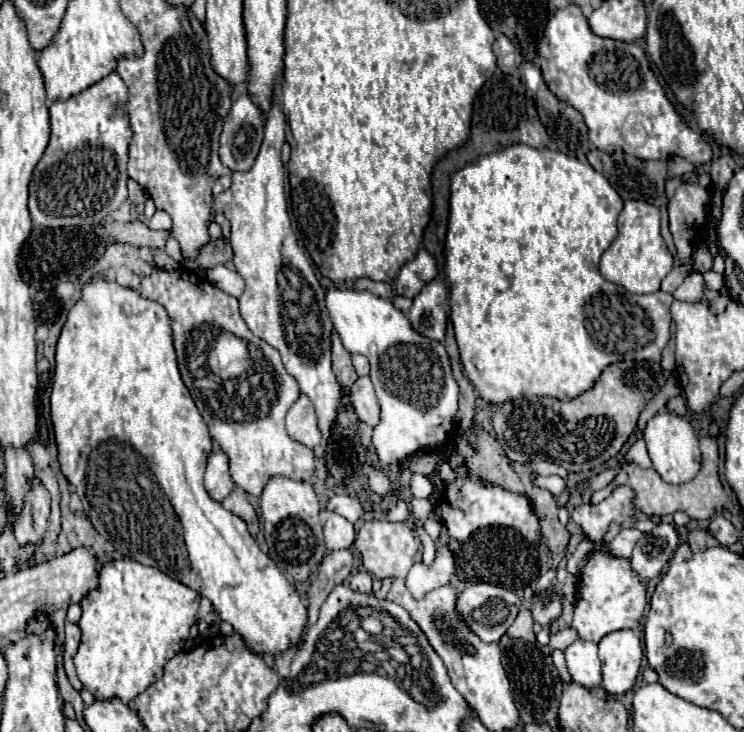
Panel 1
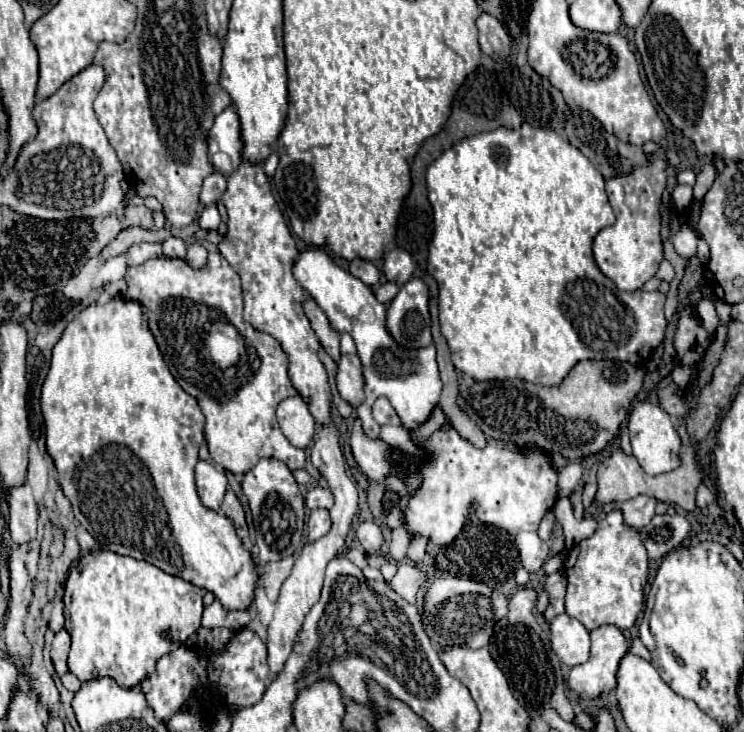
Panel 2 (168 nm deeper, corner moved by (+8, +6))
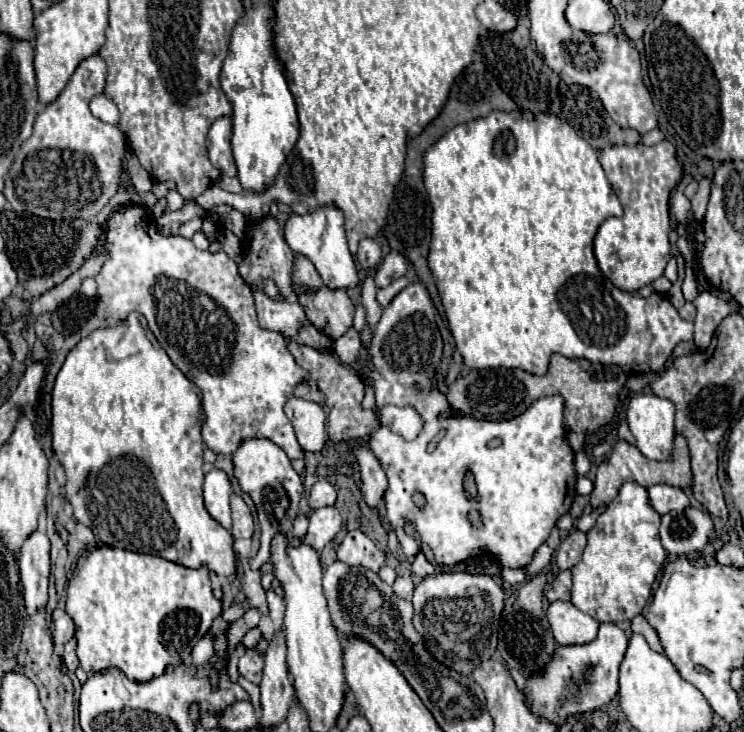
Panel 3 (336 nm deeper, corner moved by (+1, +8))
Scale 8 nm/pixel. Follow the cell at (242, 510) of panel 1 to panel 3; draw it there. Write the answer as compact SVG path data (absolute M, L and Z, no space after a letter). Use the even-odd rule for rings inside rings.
M237 494L231 496L231 510L233 510L233 536L235 538L251 538L253 516L241 496L237 496Z

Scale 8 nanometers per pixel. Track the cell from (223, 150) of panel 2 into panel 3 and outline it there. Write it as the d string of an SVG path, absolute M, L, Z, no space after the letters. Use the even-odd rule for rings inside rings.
M223 116L213 122L207 134L207 156L227 176L237 176L235 160L231 154L231 118Z

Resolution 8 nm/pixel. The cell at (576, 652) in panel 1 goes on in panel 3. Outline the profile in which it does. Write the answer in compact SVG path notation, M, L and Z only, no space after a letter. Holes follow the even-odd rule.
M551 602L547 618L557 644L587 644L595 640L599 622L587 612L573 606L573 602Z

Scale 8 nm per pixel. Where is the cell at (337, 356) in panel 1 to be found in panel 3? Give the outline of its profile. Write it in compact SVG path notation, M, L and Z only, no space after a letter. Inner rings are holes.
M295 254L295 260L293 260L293 270L291 270L291 280L293 280L293 288L295 288L295 294L299 298L299 304L303 306L305 310L305 316L307 320L323 330L327 336L331 336L333 340L337 340L339 336L343 336L351 324L353 324L353 314L355 314L355 306L353 302L349 300L347 292L341 290L341 288L327 288L321 280L321 276L317 274L315 266L311 264L311 260L307 260L307 256L299 256Z

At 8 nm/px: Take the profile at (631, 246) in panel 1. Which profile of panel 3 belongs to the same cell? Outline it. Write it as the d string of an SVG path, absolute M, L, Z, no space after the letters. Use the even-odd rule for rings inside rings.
M669 140L655 146L607 146L599 150L599 160L625 214L621 218L607 218L599 226L593 240L595 260L603 276L619 290L635 292L663 276L671 258L669 196L681 182L683 168L675 158L675 146Z

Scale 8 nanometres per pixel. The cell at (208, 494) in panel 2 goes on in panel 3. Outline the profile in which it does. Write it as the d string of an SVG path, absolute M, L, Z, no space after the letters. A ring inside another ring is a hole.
M213 468L213 470L205 476L203 498L205 498L205 508L207 508L207 512L209 512L225 530L231 530L229 496L231 496L229 476L227 476L223 470Z

